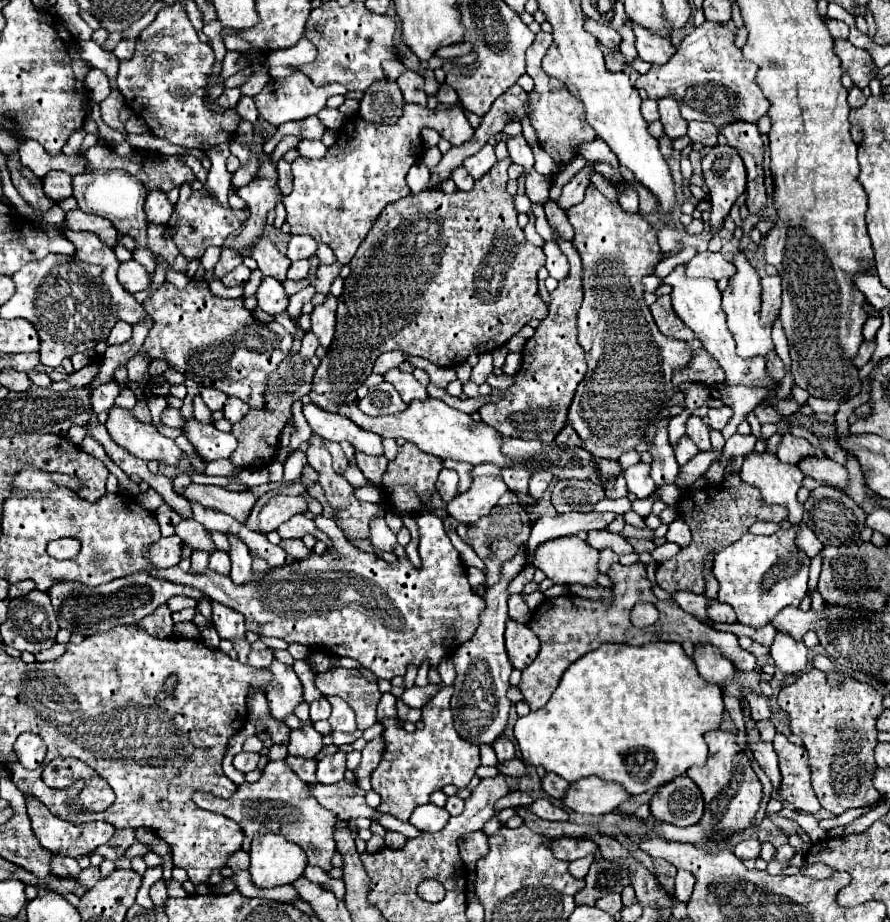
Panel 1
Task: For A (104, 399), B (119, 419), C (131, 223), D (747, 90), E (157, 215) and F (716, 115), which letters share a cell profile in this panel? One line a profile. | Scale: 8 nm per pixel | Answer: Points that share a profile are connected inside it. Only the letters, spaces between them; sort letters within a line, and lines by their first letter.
A
B
C
D F
E

